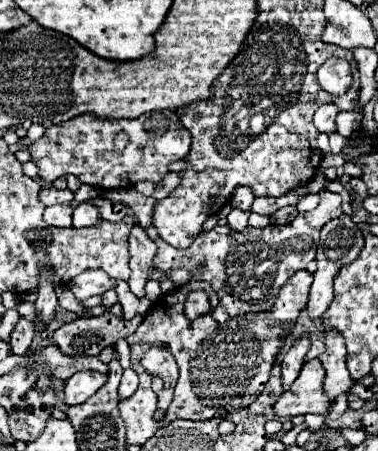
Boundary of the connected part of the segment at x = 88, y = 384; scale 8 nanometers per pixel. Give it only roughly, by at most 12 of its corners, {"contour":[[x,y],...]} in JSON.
{"contour":[[75,372],[65,404],[81,404],[107,382],[101,372]]}

